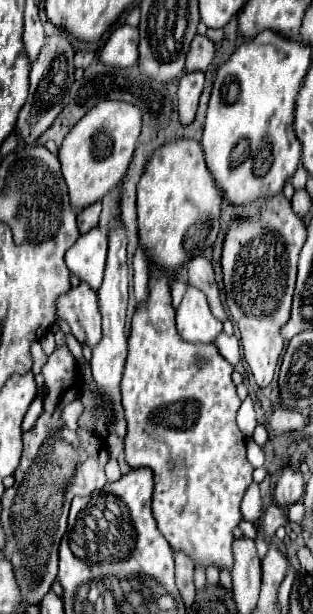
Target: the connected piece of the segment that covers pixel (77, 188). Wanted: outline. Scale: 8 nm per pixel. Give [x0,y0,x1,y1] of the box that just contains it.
[59,101,141,211]

